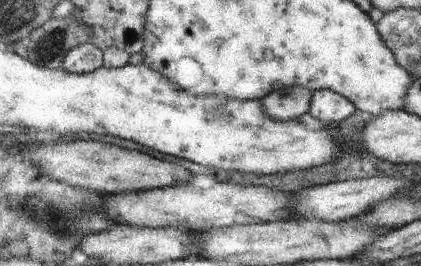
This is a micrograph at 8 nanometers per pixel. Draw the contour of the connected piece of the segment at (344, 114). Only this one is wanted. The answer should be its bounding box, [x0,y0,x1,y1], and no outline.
[309,89,356,126]

